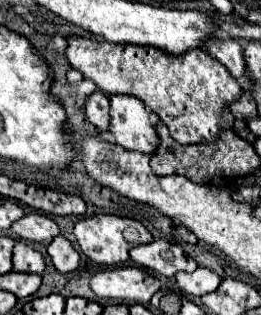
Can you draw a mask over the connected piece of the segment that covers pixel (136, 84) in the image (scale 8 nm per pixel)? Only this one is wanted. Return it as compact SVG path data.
M70 37L66 59L86 79L92 79L104 93L126 93L138 97L166 123L172 139L182 145L210 143L218 137L218 131L234 127L230 105L240 99L242 87L222 63L202 49L174 57L164 51L156 51L154 47L114 45L108 41L98 43L96 39Z

